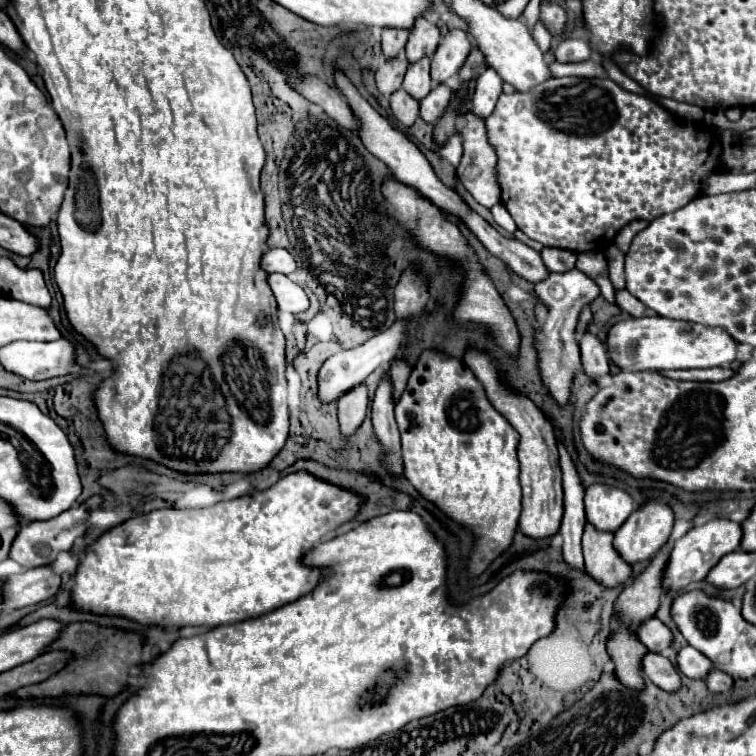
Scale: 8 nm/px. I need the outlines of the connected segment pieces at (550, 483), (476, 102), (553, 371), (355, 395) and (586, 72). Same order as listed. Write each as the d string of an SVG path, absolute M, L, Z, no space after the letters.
M467 352L465 354L465 364L473 370L477 380L481 380L489 402L509 424L517 430L519 434L519 446L517 446L517 456L521 464L521 474L519 482L523 488L523 510L519 518L519 530L535 540L551 538L559 532L561 526L561 516L563 516L563 486L561 486L561 468L559 468L559 450L557 450L557 440L553 434L551 424L545 420L541 410L525 396L511 392L499 382L499 372L495 364L485 356L483 352Z
M487 68L485 74L481 74L477 78L469 110L475 116L487 118L493 112L493 108L495 108L495 102L497 102L499 94L501 94L501 86L503 86L503 80L497 76L497 72Z
M574 268L565 273L550 272L545 280L535 284L533 290L537 300L547 308L547 318L537 328L541 336L535 336L535 342L533 342L537 350L537 360L539 360L539 376L549 396L563 408L569 404L571 384L579 370L579 346L575 336L577 320L579 320L581 308L591 304L599 296L599 286L593 282L591 276Z
M365 384L353 388L351 392L347 392L345 396L341 396L341 400L337 402L337 410L339 410L339 426L341 426L341 436L349 438L355 434L355 430L363 424L365 412L367 412L367 388Z
M591 59L581 63L552 62L549 69L553 77L577 76L579 78L600 78L604 68Z

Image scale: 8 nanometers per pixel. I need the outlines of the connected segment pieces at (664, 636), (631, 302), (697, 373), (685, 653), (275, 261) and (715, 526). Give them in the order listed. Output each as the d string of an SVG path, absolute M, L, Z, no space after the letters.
M649 618L645 622L641 622L637 628L635 628L635 634L639 638L639 642L649 650L649 652L661 652L665 650L671 640L673 640L673 634L671 630L659 620L659 618Z
M617 290L617 306L629 312L633 318L645 318L645 316L655 316L651 308L641 304L635 296L631 296L627 290Z
M707 368L707 370L669 370L669 372L661 372L667 378L673 380L693 380L693 382L717 382L717 380L727 380L729 376L733 376L731 368Z
M683 646L677 652L677 666L687 678L705 678L711 670L711 662L701 652L693 650L691 646Z
M265 248L263 256L261 256L261 270L265 270L267 274L279 272L279 274L291 274L297 268L293 256L283 250L283 248Z
M717 518L711 520L707 524L695 526L691 528L681 540L677 540L673 544L673 552L669 558L669 566L665 570L665 588L673 588L673 590L683 590L687 588L691 582L701 582L705 580L705 576L709 574L709 570L729 552L737 550L741 544L741 524L725 520L725 518Z

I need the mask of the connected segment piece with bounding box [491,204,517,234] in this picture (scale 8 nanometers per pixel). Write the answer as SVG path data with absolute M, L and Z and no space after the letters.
M495 204L495 206L491 208L491 214L493 214L493 220L495 220L501 228L505 228L509 234L515 234L517 226L515 226L513 218L509 216L509 212L505 210L505 206L503 206L503 204Z

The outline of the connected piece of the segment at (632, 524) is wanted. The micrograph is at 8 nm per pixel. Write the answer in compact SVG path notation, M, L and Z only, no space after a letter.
M647 502L633 512L629 520L615 532L613 548L629 564L649 562L667 542L673 528L673 512L661 502Z

